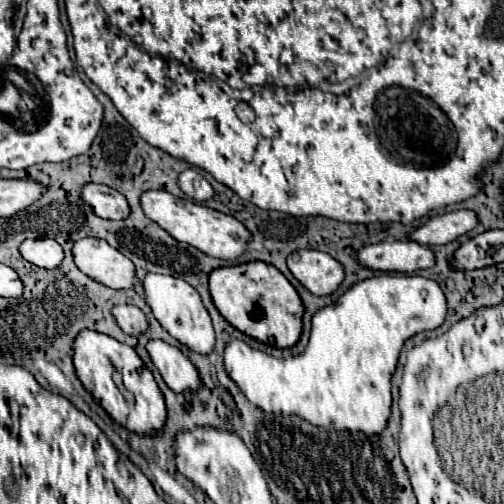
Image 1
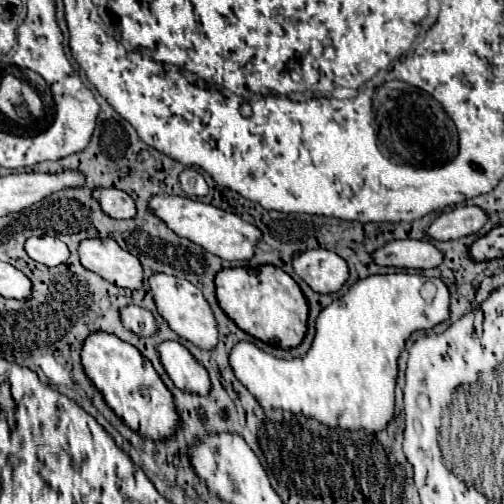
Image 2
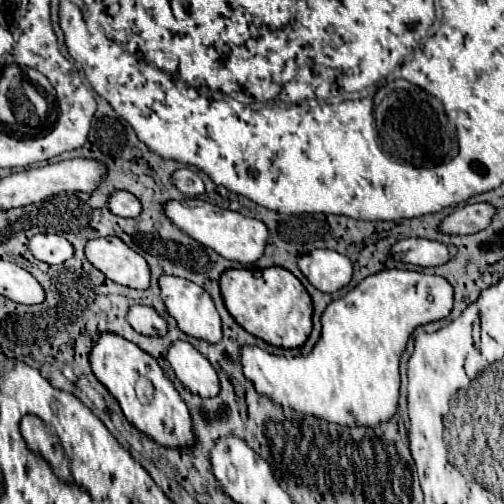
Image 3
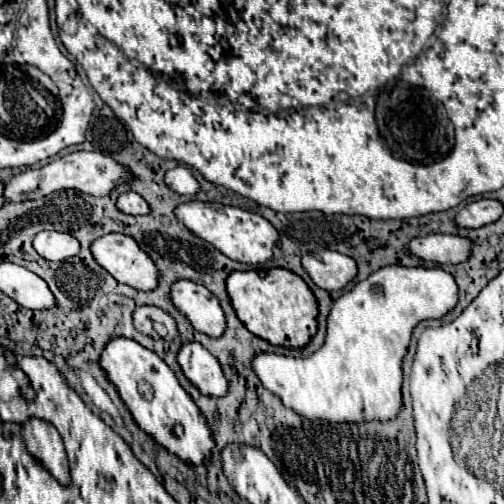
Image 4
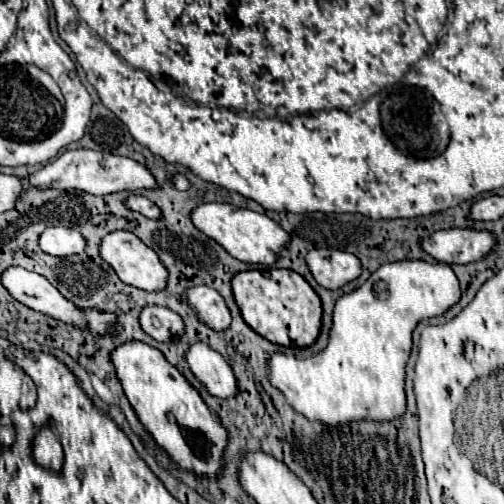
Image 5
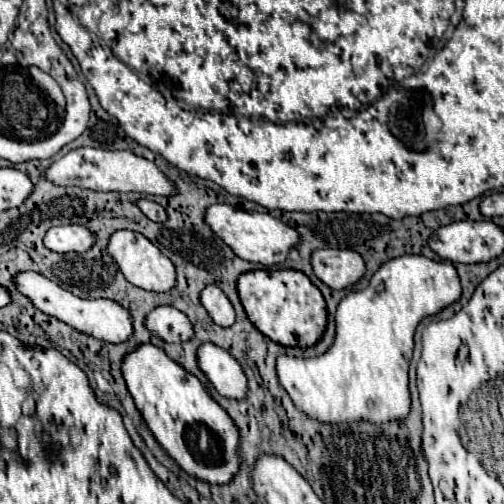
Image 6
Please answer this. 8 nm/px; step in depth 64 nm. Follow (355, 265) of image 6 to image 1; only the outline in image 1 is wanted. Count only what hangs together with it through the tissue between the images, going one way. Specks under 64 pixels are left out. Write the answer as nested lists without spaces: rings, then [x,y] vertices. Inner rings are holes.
[[[298,250],[298,260],[288,258],[288,268],[294,278],[314,296],[332,294],[344,280],[342,266],[326,252]]]

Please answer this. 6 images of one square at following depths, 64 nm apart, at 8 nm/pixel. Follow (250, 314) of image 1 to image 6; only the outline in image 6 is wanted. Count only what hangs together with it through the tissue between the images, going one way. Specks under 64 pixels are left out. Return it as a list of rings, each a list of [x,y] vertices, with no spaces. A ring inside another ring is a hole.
[[[254,270],[238,280],[238,296],[248,320],[272,342],[310,348],[326,330],[326,302],[320,290],[298,270]]]

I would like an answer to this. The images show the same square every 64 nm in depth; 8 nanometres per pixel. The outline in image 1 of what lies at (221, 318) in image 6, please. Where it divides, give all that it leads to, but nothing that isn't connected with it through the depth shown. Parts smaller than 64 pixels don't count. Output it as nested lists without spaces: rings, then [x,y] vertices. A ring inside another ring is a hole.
[[[146,274],[144,278],[144,294],[146,294],[146,304],[152,310],[152,316],[160,322],[160,326],[176,338],[180,344],[186,348],[198,352],[198,354],[208,354],[214,348],[214,330],[210,322],[210,314],[206,312],[200,294],[186,284],[180,278],[174,276],[164,276],[164,274]]]

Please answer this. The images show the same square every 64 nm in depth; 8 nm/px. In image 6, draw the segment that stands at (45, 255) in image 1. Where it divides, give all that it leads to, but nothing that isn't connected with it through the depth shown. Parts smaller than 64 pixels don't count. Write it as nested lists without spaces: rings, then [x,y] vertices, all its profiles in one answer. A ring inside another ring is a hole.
[[[56,226],[44,236],[44,246],[52,252],[86,252],[94,244],[94,234],[84,226]]]

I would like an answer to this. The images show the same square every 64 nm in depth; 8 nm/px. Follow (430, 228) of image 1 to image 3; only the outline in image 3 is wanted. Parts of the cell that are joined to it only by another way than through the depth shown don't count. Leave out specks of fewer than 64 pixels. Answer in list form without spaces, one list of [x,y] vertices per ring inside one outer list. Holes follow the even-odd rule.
[[[466,204],[462,208],[456,208],[450,216],[446,216],[438,230],[442,234],[456,234],[456,236],[466,236],[466,234],[476,234],[484,230],[494,216],[494,208],[490,204]]]

